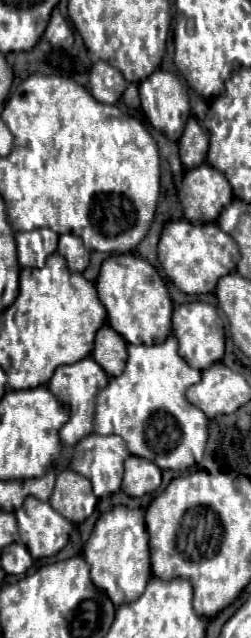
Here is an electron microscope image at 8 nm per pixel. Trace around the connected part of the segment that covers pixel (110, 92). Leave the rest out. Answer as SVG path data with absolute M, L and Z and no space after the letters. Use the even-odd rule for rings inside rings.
M99 60L89 74L89 90L103 104L115 104L127 88L127 80L111 64Z

